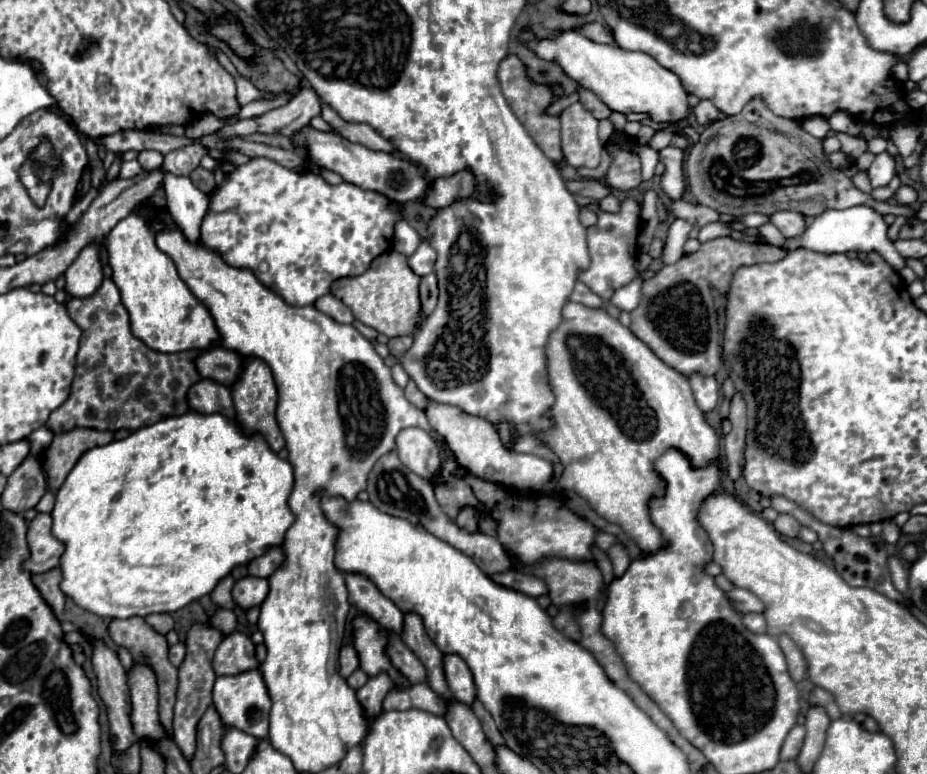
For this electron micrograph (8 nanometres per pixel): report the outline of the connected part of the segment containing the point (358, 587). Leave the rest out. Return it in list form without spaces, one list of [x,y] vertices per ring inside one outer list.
[[[348,574],[346,576],[346,588],[348,588],[348,600],[354,604],[360,612],[376,620],[382,628],[400,634],[404,628],[404,614],[400,608],[386,598],[366,576],[362,574]]]

